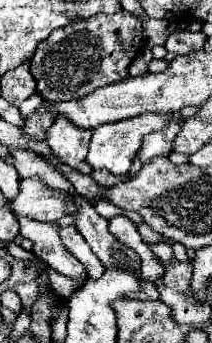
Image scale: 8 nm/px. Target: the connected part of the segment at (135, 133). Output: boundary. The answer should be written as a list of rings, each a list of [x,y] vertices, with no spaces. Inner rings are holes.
[[[170,112],[168,114],[142,114],[142,116],[136,116],[130,120],[120,120],[114,124],[102,124],[102,126],[94,128],[86,162],[90,164],[92,172],[108,170],[110,174],[128,174],[128,170],[132,166],[132,158],[140,150],[142,136],[146,136],[148,132],[164,128],[168,124],[168,120],[174,116],[178,116],[178,114],[170,114]]]

